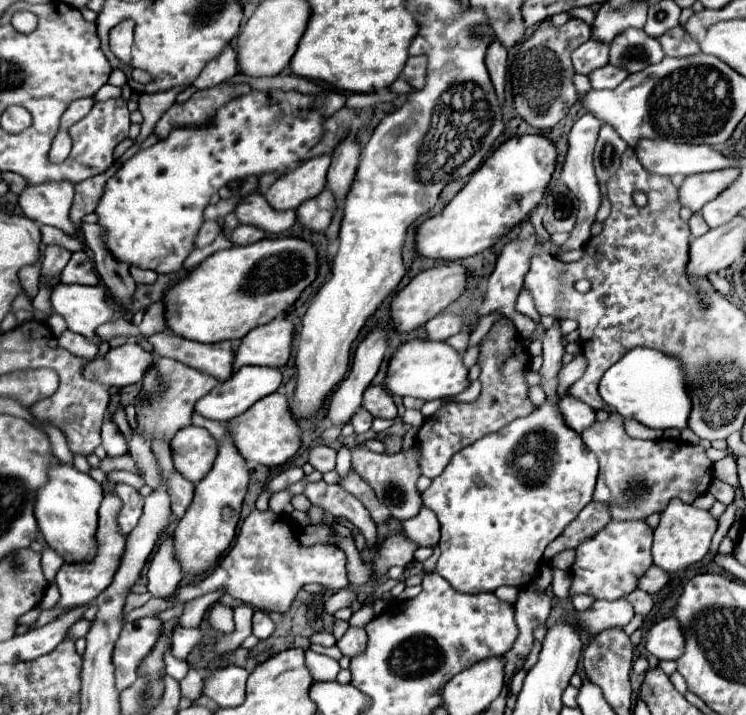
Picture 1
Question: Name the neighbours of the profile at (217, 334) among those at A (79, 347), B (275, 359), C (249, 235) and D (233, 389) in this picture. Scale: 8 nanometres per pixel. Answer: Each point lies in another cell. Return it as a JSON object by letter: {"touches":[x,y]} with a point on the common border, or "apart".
{"A":"apart","B":{"touches":[262,324]},"C":{"touches":[249,244]},"D":"apart"}

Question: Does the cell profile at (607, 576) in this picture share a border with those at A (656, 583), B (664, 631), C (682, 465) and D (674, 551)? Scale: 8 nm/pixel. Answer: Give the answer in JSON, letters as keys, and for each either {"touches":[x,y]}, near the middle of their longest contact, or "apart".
{"A":{"touches":[643,575]},"B":"apart","C":{"touches":[628,519]},"D":{"touches":[651,546]}}

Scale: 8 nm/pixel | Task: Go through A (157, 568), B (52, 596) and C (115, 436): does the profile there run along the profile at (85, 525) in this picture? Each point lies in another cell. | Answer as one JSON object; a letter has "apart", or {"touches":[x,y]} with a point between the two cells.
{"A":"apart","B":"apart","C":"apart"}

